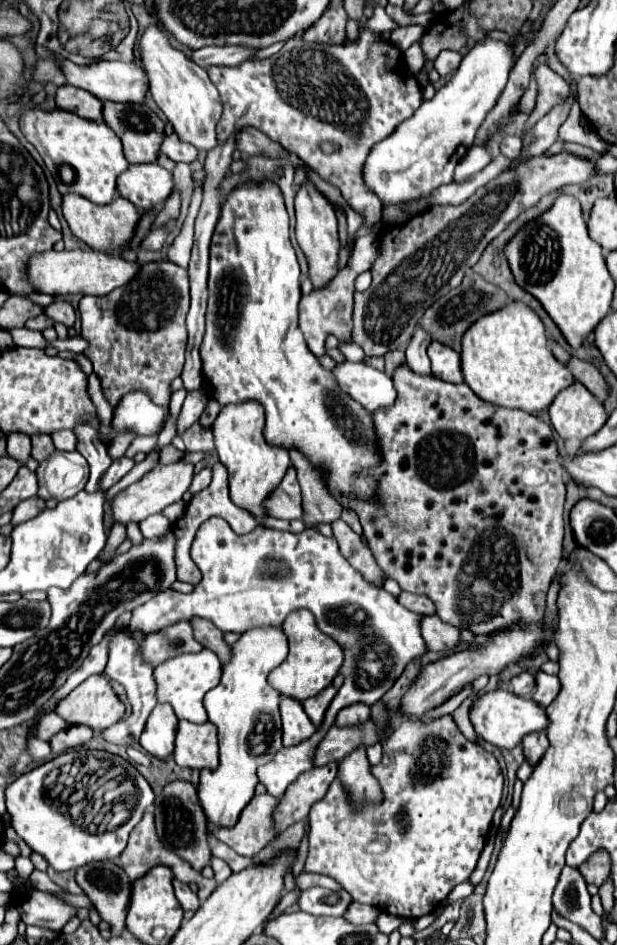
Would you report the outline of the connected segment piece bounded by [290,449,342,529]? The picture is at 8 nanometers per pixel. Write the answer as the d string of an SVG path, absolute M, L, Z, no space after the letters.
M296 449L290 451L290 459L298 471L298 483L302 487L304 525L314 529L320 523L332 523L340 519L342 505L338 505L338 501L334 501L334 497L326 493L326 485L322 485L322 475L310 463L306 463L306 457L302 457Z

